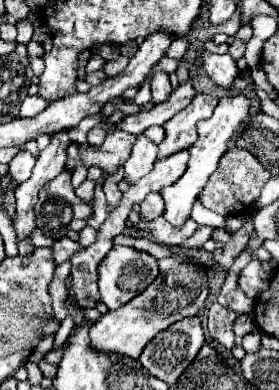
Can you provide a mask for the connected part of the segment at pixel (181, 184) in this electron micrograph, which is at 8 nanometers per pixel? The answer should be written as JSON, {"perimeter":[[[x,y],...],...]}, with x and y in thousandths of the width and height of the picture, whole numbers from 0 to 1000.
{"perimeter":[[[839,244],[839,249],[803,249],[781,259],[781,274],[767,279],[767,295],[724,315],[710,315],[710,356],[703,367],[674,382],[681,408],[674,408],[674,433],[667,444],[609,479],[581,485],[573,500],[595,515],[595,541],[588,541],[588,562],[602,562],[624,582],[652,582],[659,567],[681,556],[688,526],[710,510],[717,490],[731,485],[731,474],[746,469],[753,449],[774,438],[781,413],[796,403],[796,392],[810,392],[824,382],[824,362],[832,351],[853,341],[860,321],[875,305],[889,305],[896,295],[896,254],[875,244]]]}

